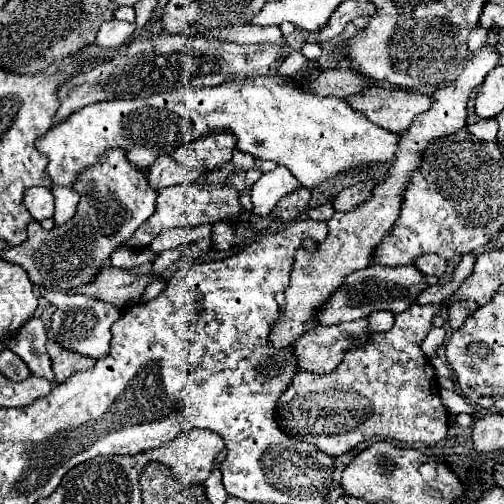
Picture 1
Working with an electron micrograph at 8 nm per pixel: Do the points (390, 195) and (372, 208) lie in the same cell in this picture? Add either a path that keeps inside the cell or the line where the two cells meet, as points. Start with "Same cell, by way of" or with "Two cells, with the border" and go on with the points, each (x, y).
Same cell, by way of (372, 207)

